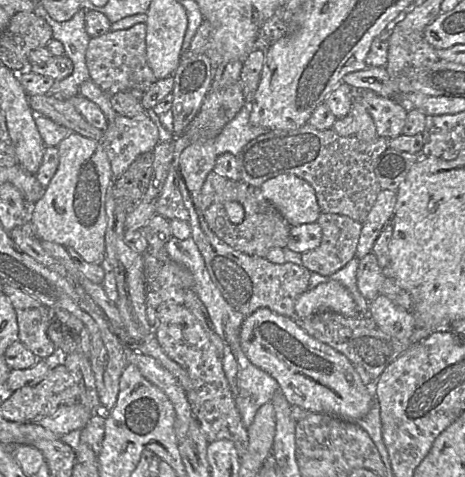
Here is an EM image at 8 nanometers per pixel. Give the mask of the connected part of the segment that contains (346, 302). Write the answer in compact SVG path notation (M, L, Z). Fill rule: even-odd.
M337 281L322 283L306 290L295 302L297 320L323 311L333 311L345 317L358 315L358 308L351 294Z

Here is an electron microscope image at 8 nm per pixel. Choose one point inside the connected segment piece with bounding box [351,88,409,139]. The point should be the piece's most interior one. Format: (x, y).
(389, 115)

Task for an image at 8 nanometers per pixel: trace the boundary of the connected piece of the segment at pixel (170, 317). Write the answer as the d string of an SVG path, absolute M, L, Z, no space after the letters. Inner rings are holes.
M163 303L156 309L156 315L158 324L153 332L164 352L184 369L178 382L185 391L193 418L200 424L209 443L220 440L231 441L242 459L249 444L247 428L234 402L215 345L197 318L182 304Z

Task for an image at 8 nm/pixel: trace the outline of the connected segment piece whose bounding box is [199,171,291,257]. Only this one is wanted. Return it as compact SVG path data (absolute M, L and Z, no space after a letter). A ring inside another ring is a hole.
M215 171L208 174L199 196L199 209L210 230L234 250L251 256L265 257L268 251L275 247L285 248L289 239L291 226L278 213L272 212L274 207L264 199L259 188L250 186L242 181L232 181L218 175ZM236 201L245 210L245 218L240 224L232 224L225 212L225 203Z

